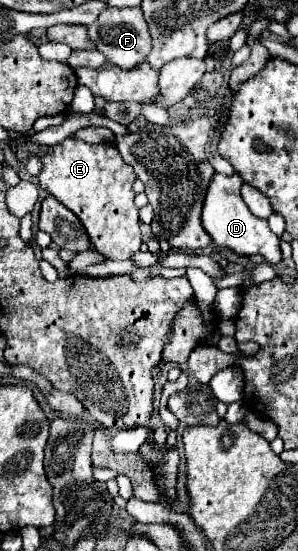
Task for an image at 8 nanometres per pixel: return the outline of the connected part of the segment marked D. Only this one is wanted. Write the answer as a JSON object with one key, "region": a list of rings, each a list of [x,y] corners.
{"region":[[[215,173],[211,187],[207,189],[205,201],[203,201],[203,211],[201,211],[201,223],[203,229],[209,233],[209,237],[213,239],[215,245],[225,247],[235,251],[237,255],[261,255],[265,257],[267,263],[277,265],[281,263],[281,249],[279,249],[279,237],[269,229],[265,219],[255,217],[249,207],[245,205],[245,201],[241,199],[241,189],[243,179],[239,177],[239,173],[235,173],[233,177]]]}

